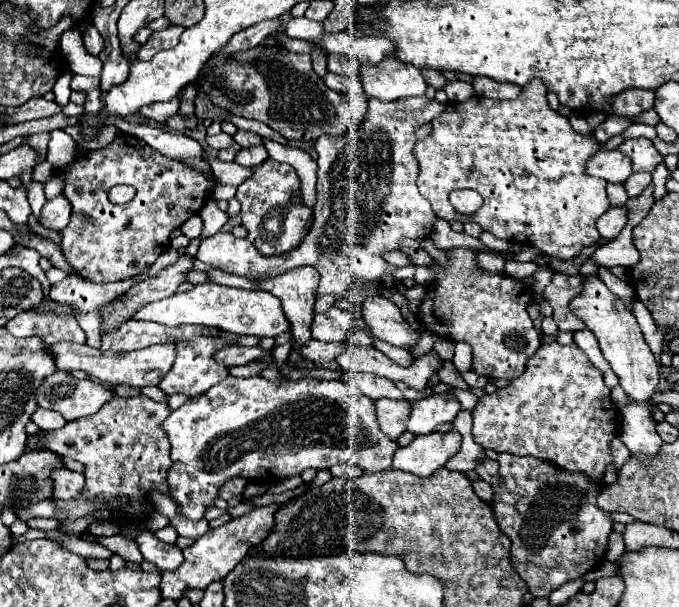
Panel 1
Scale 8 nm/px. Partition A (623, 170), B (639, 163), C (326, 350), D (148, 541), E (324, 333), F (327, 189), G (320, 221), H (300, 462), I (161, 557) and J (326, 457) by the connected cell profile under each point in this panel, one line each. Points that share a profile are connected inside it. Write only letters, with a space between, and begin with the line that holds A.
A
B
C
D I
E
F G
H J

